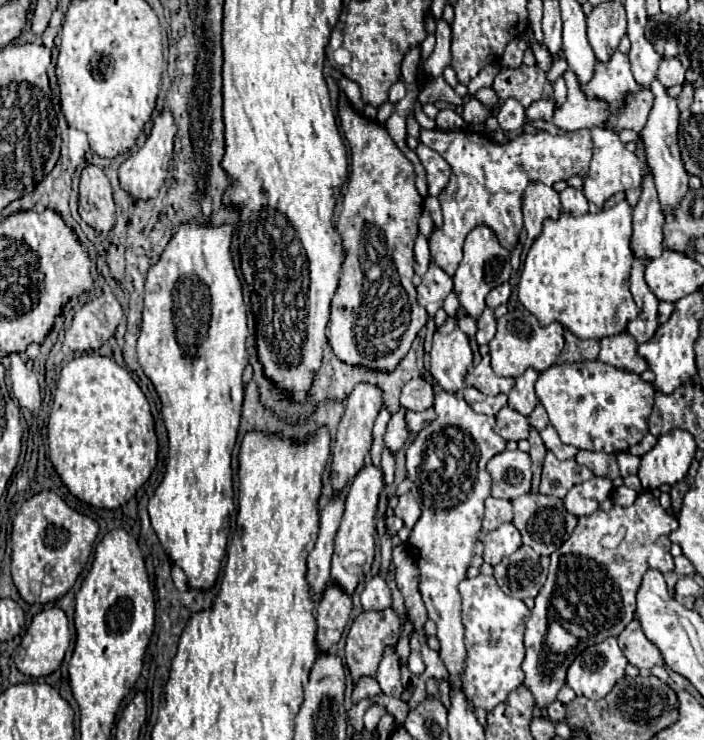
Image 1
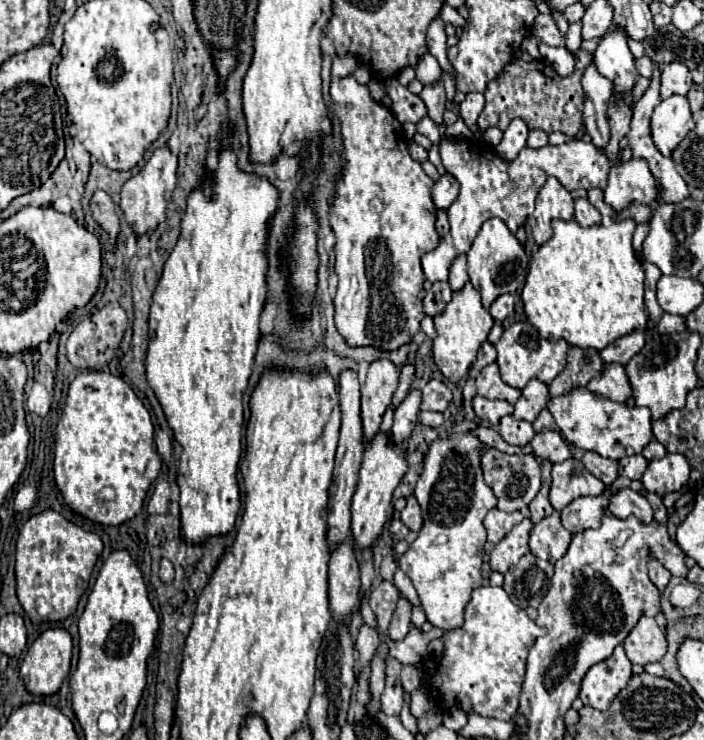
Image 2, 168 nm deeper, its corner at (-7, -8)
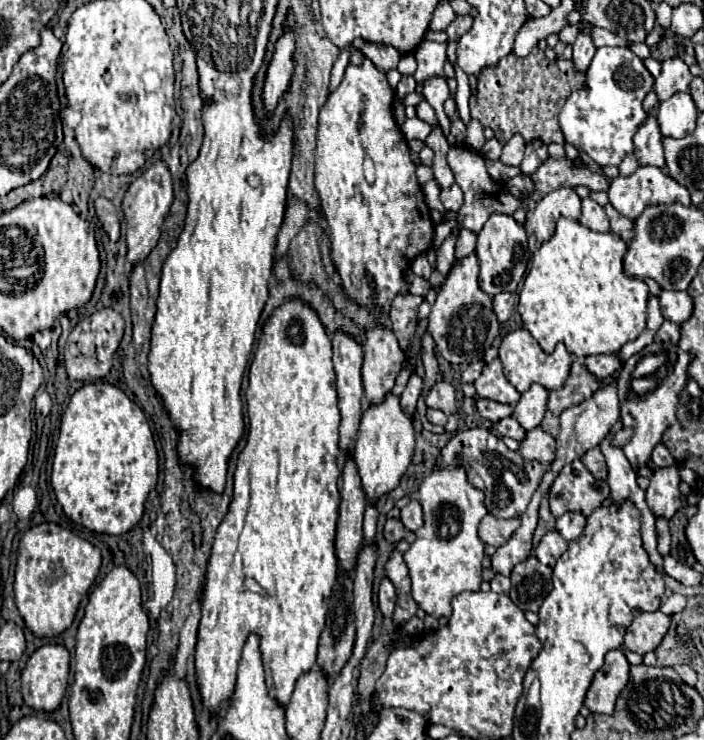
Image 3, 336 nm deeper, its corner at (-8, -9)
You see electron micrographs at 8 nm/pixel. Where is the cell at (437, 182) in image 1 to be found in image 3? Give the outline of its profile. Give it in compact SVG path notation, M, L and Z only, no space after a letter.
M451 185L451 187L443 189L441 191L441 203L449 211L459 211L459 207L463 203L463 191L459 189L459 185Z

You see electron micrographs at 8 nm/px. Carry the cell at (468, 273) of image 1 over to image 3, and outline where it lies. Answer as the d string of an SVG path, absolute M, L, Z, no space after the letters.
M493 213L489 221L483 225L483 229L477 235L477 247L475 247L477 261L481 265L479 273L479 287L489 295L495 297L497 293L509 291L515 293L519 281L525 275L527 261L531 259L531 253L527 249L527 235L523 225L519 225L511 215Z

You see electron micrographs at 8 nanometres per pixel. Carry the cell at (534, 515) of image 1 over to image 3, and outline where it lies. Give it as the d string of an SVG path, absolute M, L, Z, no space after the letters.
M553 529L553 531L547 531L547 533L543 535L543 539L539 541L539 545L535 547L533 553L535 553L535 557L537 557L541 563L553 567L553 565L557 563L557 559L559 559L565 551L567 551L567 541L559 535L557 529Z

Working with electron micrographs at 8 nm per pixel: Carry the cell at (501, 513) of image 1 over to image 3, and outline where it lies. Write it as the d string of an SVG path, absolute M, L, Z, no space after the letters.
M485 515L479 523L479 537L493 547L501 547L503 543L507 543L513 531L519 529L519 525L521 525L519 517L499 519L495 515Z

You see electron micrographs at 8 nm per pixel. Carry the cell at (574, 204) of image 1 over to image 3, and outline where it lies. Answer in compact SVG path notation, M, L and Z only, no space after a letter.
M583 199L583 207L581 207L581 217L579 223L589 227L591 231L609 231L609 219L603 211L603 207L599 207L593 199Z

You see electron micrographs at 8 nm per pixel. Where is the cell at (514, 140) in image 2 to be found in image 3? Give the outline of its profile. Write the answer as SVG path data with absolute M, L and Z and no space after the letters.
M515 133L505 145L503 145L503 153L501 153L501 163L505 165L515 165L519 167L523 161L523 151L525 151L525 139Z

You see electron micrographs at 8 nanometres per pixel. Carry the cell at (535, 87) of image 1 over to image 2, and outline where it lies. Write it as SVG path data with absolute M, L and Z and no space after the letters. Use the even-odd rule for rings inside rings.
M582 48L576 50L576 72L572 72L570 76L560 76L542 60L524 62L516 58L508 62L504 72L486 86L484 92L486 106L478 118L480 130L486 130L490 126L506 130L514 118L522 118L530 130L544 130L546 134L558 130L566 136L576 136L578 130L582 128L582 108L586 98L580 78L590 64L592 64L592 52ZM574 114L576 118L570 118Z

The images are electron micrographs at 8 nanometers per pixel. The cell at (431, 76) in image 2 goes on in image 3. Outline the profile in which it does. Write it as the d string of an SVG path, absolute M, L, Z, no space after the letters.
M433 75L433 77L427 77L421 85L423 85L423 91L421 91L423 97L435 109L437 119L439 119L439 125L441 125L443 133L447 135L449 133L449 117L443 111L443 103L451 97L449 87L447 87L447 79L445 77L439 77L439 75Z

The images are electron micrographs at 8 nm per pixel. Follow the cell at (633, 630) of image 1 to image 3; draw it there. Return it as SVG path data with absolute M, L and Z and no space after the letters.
M661 611L639 613L625 633L623 649L645 655L655 651L669 631L669 617Z

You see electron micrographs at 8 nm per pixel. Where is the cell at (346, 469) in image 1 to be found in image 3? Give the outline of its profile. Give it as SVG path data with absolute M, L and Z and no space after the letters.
M385 327L367 331L363 351L365 359L361 377L365 387L365 399L371 405L379 405L385 401L387 393L391 393L395 385L395 379L403 365L403 351L393 331Z

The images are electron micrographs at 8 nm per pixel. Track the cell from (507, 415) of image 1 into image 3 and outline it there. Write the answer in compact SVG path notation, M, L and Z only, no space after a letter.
M505 417L505 419L501 419L497 425L495 425L495 429L497 429L497 433L501 435L501 437L511 437L511 439L515 439L515 441L523 441L525 439L525 435L527 435L527 431L513 419L513 417Z

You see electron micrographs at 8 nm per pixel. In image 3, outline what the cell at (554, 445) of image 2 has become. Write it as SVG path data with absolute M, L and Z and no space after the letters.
M541 427L527 431L525 441L521 441L521 455L523 459L533 459L539 463L551 463L557 455L555 437L545 433Z

